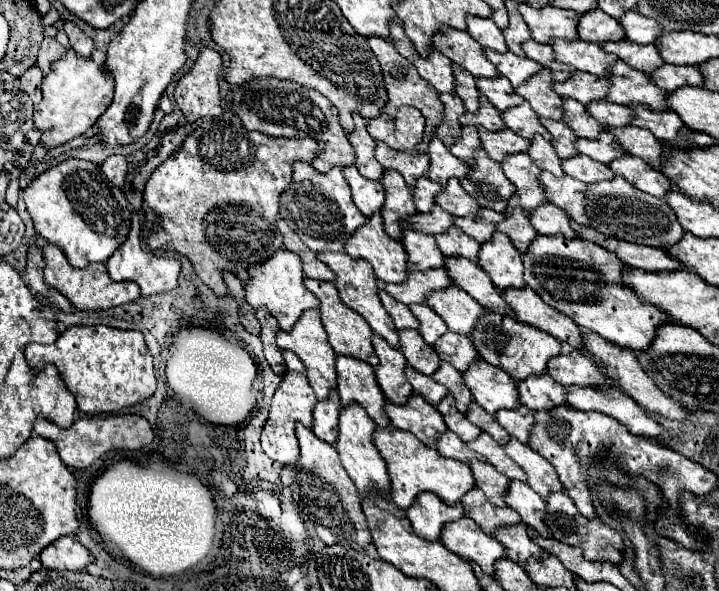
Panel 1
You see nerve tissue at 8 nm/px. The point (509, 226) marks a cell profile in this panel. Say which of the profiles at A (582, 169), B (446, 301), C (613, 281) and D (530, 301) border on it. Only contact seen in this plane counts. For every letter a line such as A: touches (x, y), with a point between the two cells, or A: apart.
A: apart
B: apart
C: touches (530, 243)
D: apart

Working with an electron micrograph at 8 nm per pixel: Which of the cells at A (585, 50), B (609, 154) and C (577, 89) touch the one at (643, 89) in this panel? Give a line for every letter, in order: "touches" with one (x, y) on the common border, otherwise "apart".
A: touches (610, 68)
B: apart
C: touches (608, 87)

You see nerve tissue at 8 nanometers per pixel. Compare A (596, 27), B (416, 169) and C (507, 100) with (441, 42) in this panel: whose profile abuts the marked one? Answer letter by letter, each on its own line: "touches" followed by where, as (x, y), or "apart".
A: apart
B: apart
C: touches (486, 77)

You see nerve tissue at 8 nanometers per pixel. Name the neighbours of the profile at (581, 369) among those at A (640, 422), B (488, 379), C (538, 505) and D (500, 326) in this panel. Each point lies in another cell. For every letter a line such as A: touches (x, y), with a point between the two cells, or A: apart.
A: touches (589, 386)
B: apart
C: apart
D: touches (550, 359)

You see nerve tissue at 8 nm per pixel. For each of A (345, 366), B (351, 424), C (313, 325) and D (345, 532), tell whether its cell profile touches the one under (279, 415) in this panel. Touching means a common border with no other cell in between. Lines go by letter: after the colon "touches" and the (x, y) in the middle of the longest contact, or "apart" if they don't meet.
A: apart
B: apart
C: touches (305, 371)
D: touches (297, 441)

